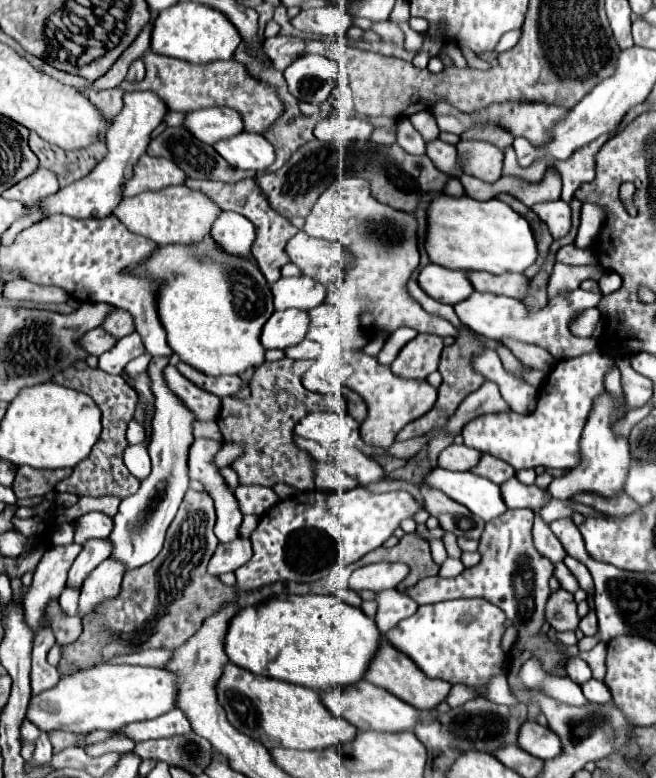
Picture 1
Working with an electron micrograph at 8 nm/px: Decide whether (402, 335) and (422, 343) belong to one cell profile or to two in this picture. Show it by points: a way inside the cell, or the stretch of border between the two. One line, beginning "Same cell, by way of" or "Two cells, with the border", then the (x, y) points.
Two cells, with the border (390, 365), (397, 357), (397, 354), (403, 349), (403, 346), (413, 340), (418, 333)

